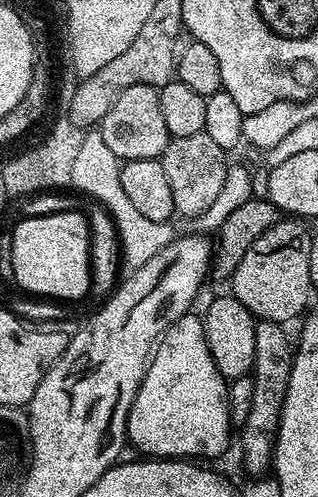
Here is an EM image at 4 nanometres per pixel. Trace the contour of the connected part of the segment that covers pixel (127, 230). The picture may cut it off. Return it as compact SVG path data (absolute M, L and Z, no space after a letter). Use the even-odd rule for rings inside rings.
M89 129L83 135L78 156L75 157L71 185L80 189L82 193L97 198L96 202L110 213L119 234L120 248L128 246L128 262L132 262L132 266L142 268L146 260L154 260L154 256L158 256L162 248L166 248L173 242L174 232L168 222L146 220L146 216L139 214L133 207L132 202L126 196L126 191L122 189L121 165L122 160L114 156L114 152L110 152L110 147L106 145L106 140L102 140L99 129Z

